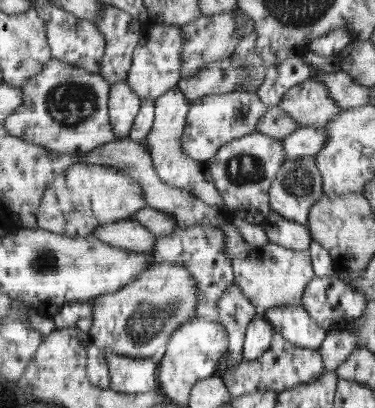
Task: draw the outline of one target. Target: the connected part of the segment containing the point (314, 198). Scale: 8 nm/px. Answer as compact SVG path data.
M304 156L296 159L287 158L270 189L270 211L279 213L287 221L295 221L309 228L310 209L325 195L322 189L322 173L313 156Z

